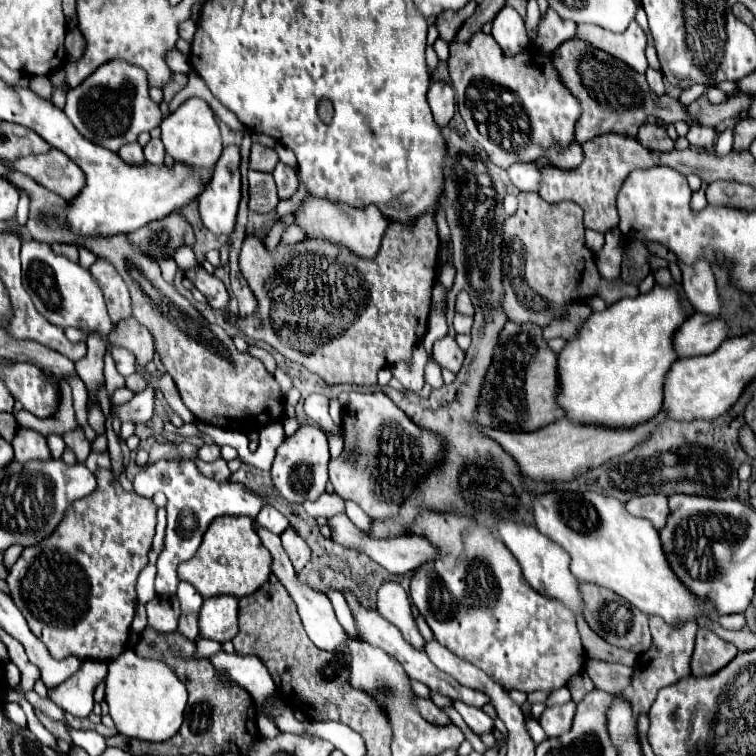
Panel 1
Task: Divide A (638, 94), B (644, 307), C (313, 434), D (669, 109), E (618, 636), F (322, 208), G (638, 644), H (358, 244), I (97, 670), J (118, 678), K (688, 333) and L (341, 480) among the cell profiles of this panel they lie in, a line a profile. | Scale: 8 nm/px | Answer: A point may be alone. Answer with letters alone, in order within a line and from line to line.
A D
B
C
E G
F H
I
J
K
L

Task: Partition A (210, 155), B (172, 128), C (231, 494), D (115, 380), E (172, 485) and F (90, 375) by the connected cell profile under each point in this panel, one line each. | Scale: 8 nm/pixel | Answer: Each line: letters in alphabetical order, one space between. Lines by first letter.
A B
C E
D
F

